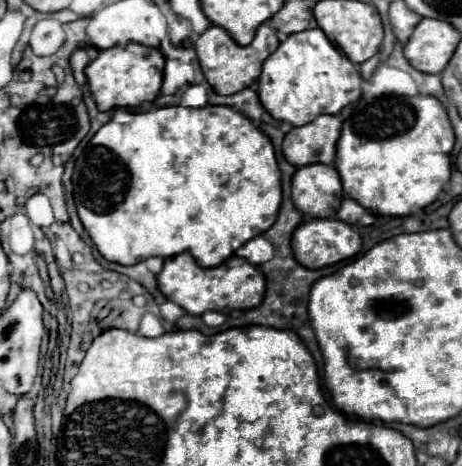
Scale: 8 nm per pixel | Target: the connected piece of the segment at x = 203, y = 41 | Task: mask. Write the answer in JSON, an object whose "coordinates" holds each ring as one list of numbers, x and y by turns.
{"coordinates":[[263,23,257,29,255,39,251,41,251,45,241,47,237,45,229,33,223,27,211,25,195,43,195,51,197,51,197,59,201,65,201,71,205,75,205,79,209,81,209,85,215,85,213,89,219,95,233,95,243,91,245,87,251,87,255,83,255,79,261,73,261,65,263,61,279,47,279,39,277,39,277,31,271,23]]}

